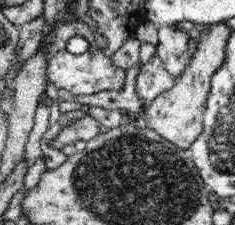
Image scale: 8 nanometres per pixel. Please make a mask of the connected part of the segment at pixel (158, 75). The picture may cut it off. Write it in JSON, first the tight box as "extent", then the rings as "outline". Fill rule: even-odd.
{"extent":[135,53,174,101],"outline":[[[157,53],[144,64],[135,82],[135,88],[138,96],[145,101],[152,101],[163,91],[169,90],[174,84],[173,77],[164,67],[163,62]]]}

